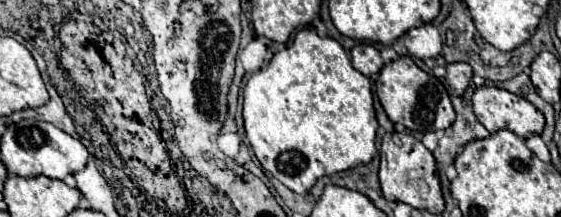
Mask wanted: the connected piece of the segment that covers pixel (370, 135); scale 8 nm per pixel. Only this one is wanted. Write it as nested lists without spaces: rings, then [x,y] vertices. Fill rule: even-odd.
[[[300,30],[284,50],[276,52],[268,66],[252,74],[244,86],[244,128],[246,138],[262,164],[274,178],[298,194],[306,194],[318,178],[358,164],[368,164],[376,156],[376,114],[372,106],[370,80],[352,68],[348,54],[330,36],[320,38],[314,30]]]

